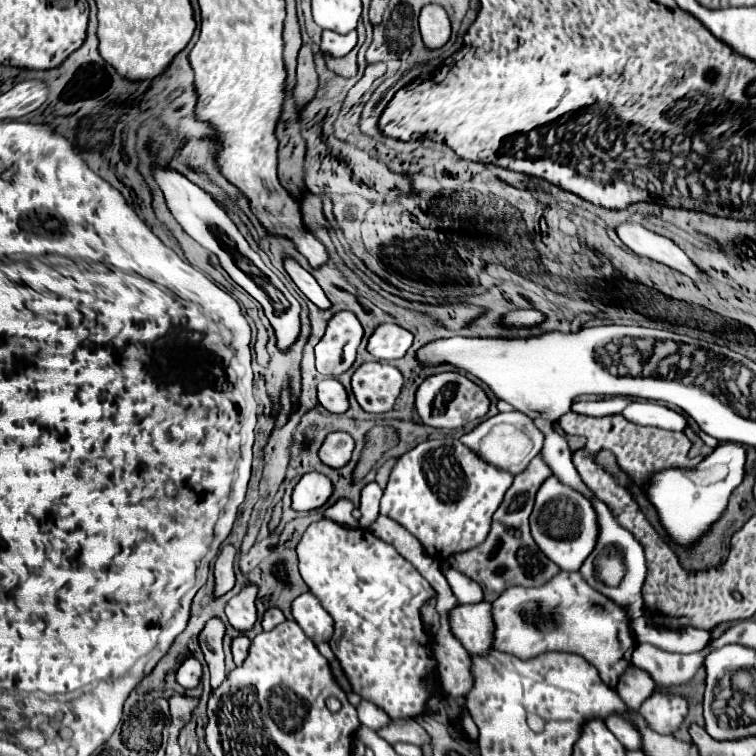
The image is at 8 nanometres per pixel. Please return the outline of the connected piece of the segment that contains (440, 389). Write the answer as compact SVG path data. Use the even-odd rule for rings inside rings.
M456 370L441 372L428 377L415 394L415 410L421 418L421 422L431 424L433 428L439 428L439 430L463 428L467 422L473 422L475 418L483 418L487 414L489 406L490 400L486 393L475 382L471 382L465 376L457 374ZM447 386L453 388L453 396L449 398L449 402L439 400L439 396L447 390Z

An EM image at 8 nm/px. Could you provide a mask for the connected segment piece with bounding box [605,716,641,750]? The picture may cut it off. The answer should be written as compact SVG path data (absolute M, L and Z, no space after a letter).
M611 716L611 718L605 720L605 726L613 732L613 736L615 736L627 750L639 750L639 748L641 748L639 732L637 732L629 722L625 722L623 718Z

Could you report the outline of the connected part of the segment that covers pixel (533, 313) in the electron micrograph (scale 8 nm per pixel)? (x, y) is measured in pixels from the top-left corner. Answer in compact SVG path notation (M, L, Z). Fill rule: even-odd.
M517 310L517 312L509 312L505 316L505 324L515 324L515 326L533 326L537 322L543 322L545 316L543 312L537 312L537 310Z

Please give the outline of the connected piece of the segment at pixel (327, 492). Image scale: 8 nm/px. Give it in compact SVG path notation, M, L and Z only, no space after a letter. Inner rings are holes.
M307 472L299 478L291 494L291 508L299 512L307 512L319 508L331 496L333 486L331 482L319 472Z

